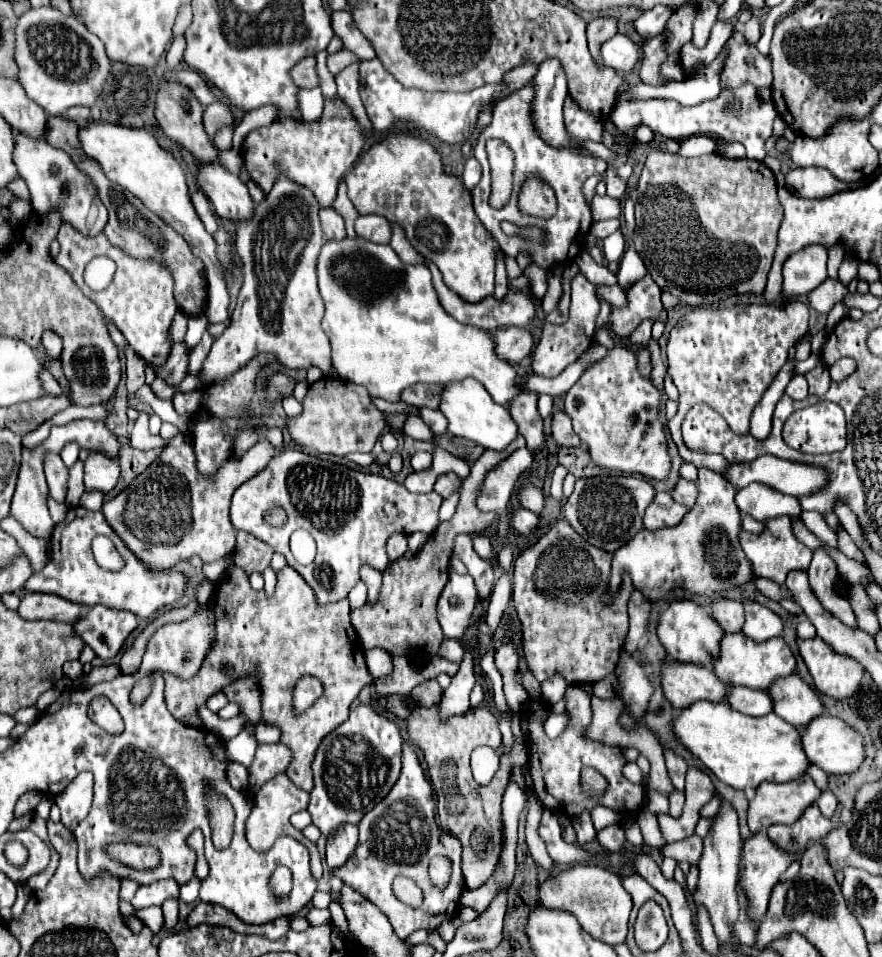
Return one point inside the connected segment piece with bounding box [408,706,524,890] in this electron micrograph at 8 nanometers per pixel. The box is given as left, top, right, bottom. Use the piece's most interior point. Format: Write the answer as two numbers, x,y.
472,812

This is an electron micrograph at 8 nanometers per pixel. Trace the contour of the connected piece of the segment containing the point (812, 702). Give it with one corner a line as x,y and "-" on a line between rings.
796,674
776,680
768,690
774,700
774,714
784,718
796,728
806,728
806,724
826,712
820,694
812,690

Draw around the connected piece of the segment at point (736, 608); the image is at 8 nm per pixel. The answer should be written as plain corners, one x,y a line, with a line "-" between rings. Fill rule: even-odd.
718,600
712,604
712,616
718,620
724,632
742,632
744,624
744,604
736,600

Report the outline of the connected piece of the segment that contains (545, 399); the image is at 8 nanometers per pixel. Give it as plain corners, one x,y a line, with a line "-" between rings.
546,394
538,396
538,412
542,418
548,418
552,414
552,406
554,406
552,396
546,396

